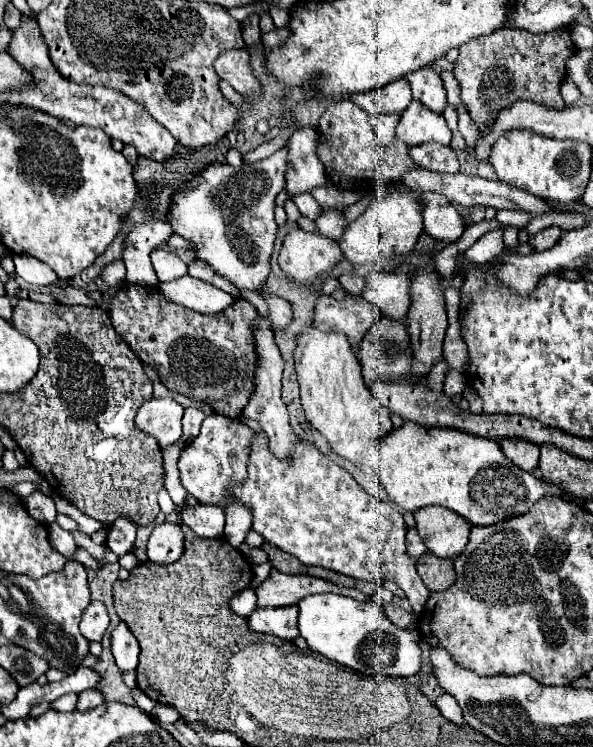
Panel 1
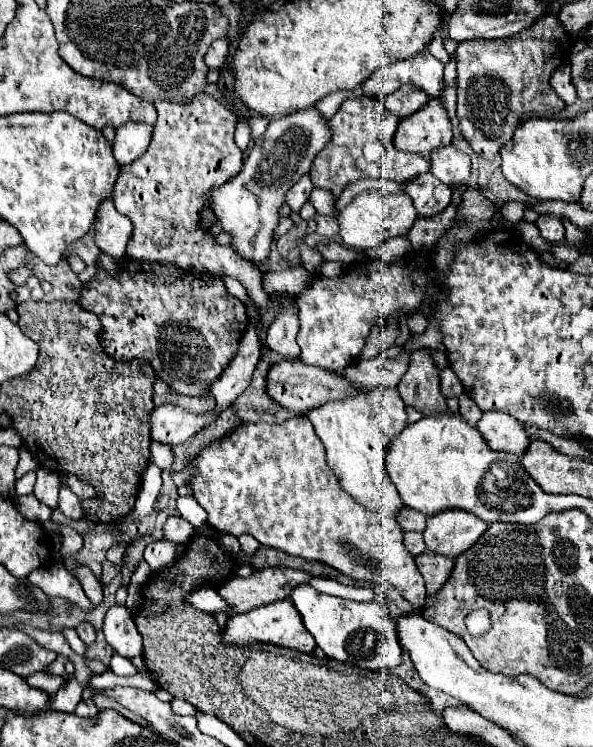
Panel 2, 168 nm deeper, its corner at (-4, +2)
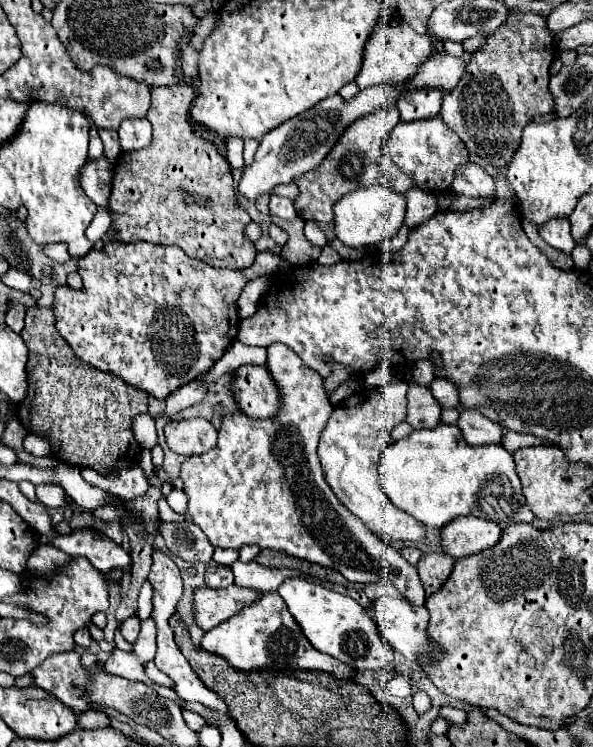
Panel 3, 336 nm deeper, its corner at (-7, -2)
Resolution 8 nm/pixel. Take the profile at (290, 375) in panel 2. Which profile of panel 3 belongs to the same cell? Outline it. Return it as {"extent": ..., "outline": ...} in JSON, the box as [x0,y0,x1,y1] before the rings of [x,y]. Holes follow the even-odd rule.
{"extent":[233,366,281,418],"outline":[[[241,366],[235,370],[237,378],[233,392],[241,410],[251,418],[273,418],[281,410],[281,392],[271,378],[267,366]]]}

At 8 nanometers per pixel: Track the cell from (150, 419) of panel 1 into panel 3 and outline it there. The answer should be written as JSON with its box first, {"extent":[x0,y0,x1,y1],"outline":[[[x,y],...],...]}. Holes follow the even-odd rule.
{"extent":[165,418,218,456],"outline":[[[207,418],[171,420],[165,424],[167,446],[175,454],[195,456],[203,454],[217,444],[218,432]]]}

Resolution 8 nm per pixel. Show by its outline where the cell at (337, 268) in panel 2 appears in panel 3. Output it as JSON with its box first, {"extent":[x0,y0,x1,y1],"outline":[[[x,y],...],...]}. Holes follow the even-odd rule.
{"extent":[317,245,342,266],"outline":[[[326,245],[322,248],[321,255],[317,259],[317,264],[324,265],[324,266],[331,266],[340,262],[342,258],[340,255],[330,246]]]}

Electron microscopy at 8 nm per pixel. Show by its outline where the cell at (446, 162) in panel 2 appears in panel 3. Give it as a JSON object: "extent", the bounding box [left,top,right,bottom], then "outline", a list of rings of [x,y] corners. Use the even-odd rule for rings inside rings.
{"extent":[451,164,495,196],"outline":[[[463,164],[459,166],[459,170],[455,172],[453,184],[451,184],[453,192],[457,194],[465,194],[465,196],[495,196],[495,184],[493,178],[477,164]]]}

